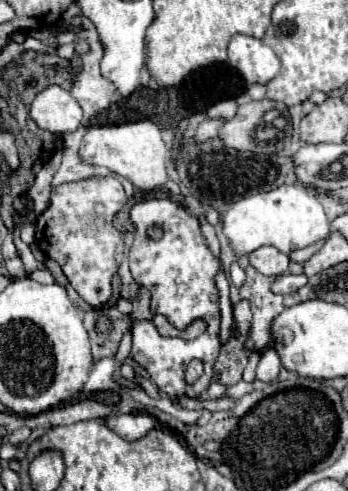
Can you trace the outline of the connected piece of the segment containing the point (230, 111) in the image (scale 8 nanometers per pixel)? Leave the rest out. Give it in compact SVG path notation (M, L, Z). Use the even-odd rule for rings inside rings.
M234 98L230 100L220 100L216 102L214 106L208 108L208 118L214 118L214 116L222 116L222 118L234 118L238 112L238 102Z

